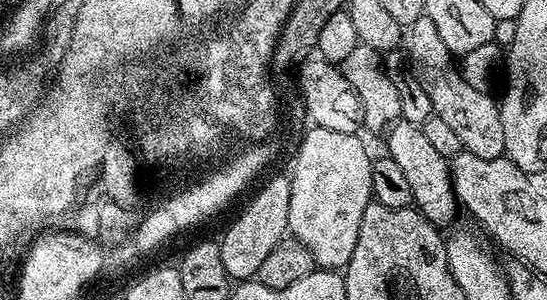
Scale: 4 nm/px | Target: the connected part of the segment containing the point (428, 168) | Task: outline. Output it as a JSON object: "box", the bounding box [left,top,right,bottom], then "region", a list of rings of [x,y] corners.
{"box":[385,120,459,227],"region":[[[406,120],[395,121],[386,132],[385,139],[387,139],[386,154],[395,159],[395,163],[406,172],[406,178],[411,184],[414,206],[434,225],[443,227],[443,224],[449,222],[459,209],[448,160],[439,155],[439,151],[436,151],[429,142],[427,135],[423,134],[420,125],[407,123]]]}

